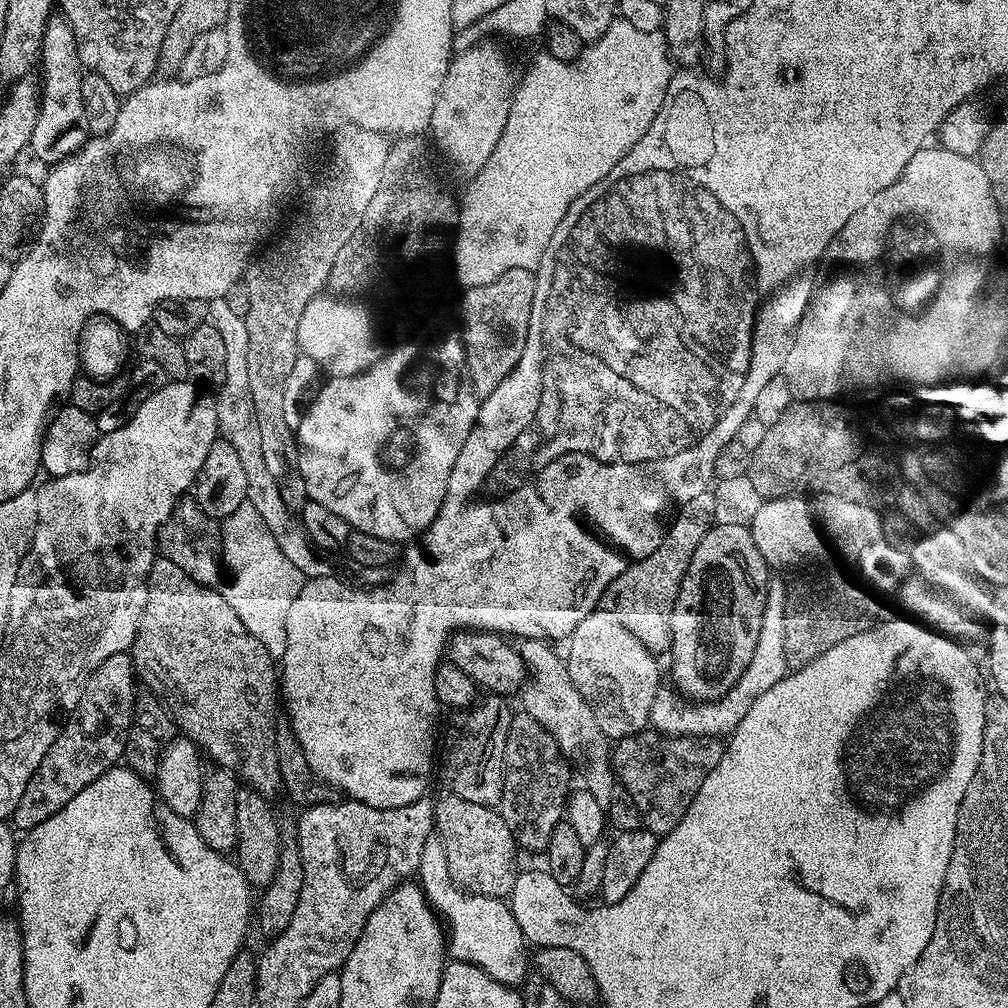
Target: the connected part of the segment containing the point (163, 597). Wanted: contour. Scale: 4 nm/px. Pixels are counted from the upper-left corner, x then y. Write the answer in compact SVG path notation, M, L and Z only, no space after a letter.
M157 558L153 560L150 566L150 574L148 575L148 589L146 590L146 610L142 614L142 622L138 626L138 634L134 638L130 649L132 664L136 667L136 675L139 683L144 684L149 693L155 696L157 700L163 702L168 710L169 716L172 718L173 724L188 739L193 740L197 749L205 757L212 759L213 765L225 768L227 772L231 772L241 785L253 788L258 794L269 798L275 797L277 791L281 791L280 771L278 770L278 750L274 742L274 734L276 733L276 722L278 719L278 664L271 654L266 650L266 646L262 646L262 642L258 642L258 638L254 638L254 634L250 634L250 630L246 630L246 626L242 626L242 618L238 618L238 614L234 614L234 609L230 607L230 602L226 602L223 591L217 590L215 587L199 584L194 582L194 578L190 578L190 574L186 574L186 570L182 570L178 566L174 566L174 562Z

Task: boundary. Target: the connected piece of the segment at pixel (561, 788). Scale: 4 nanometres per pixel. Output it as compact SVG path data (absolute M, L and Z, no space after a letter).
M520 710L513 715L510 730L506 730L506 750L504 751L504 789L498 805L501 818L512 831L512 837L521 849L528 852L547 853L550 834L554 834L554 826L565 819L566 805L570 795L568 783L572 780L572 772L568 769L569 757L558 746L554 737L542 727L530 714Z

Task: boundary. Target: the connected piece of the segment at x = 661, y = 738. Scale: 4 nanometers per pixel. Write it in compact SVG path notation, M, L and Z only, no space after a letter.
M645 730L615 741L610 759L619 787L626 789L638 806L641 825L659 838L678 826L702 782L724 757L725 747L725 741L714 736L666 736Z

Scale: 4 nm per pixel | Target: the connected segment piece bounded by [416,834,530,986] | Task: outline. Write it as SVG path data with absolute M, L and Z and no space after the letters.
M435 834L426 838L416 876L433 912L437 913L446 925L447 955L452 960L476 964L500 984L519 985L519 980L527 974L528 968L530 972L530 948L518 922L514 922L514 914L507 903L495 896L475 896L454 883L450 866L446 862L442 838Z

